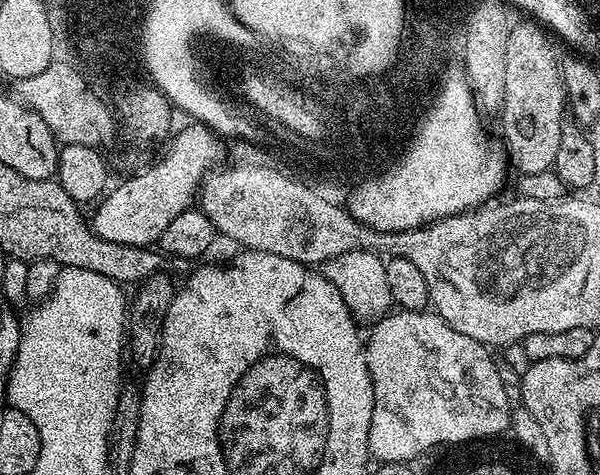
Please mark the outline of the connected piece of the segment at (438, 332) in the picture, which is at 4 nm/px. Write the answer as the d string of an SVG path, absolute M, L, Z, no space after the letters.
M427 309L388 313L370 331L365 350L375 398L371 446L378 455L405 459L441 439L463 440L499 430L499 419L491 421L493 415L487 415L487 365L492 352L478 339L457 333Z

